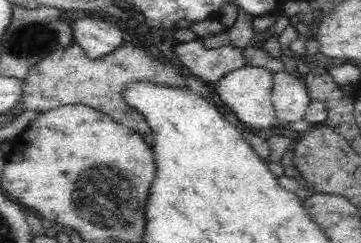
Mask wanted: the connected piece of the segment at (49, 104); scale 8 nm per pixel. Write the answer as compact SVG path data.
M70 45L70 48L55 50L32 67L24 84L18 110L44 112L58 106L86 105L111 116L114 122L140 132L142 138L150 144L149 124L142 113L138 113L134 106L129 106L121 98L122 90L136 81L158 82L160 85L173 86L174 89L183 89L188 84L188 74L184 77L184 74L178 73L176 66L153 58L143 46L121 46L102 58L91 59L80 46Z

